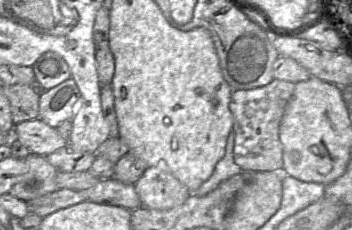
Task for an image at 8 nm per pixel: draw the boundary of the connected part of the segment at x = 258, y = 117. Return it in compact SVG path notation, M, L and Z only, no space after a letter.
M272 79L268 84L248 90L233 90L229 109L235 132L233 155L235 163L245 172L283 171L279 125L285 105L293 93L293 82Z

